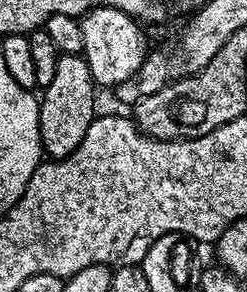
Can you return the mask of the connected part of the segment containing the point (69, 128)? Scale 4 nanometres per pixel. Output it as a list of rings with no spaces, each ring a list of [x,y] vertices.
[[[83,53],[61,54],[54,71],[54,80],[43,87],[40,100],[40,144],[49,159],[69,158],[82,144],[86,128],[98,117],[96,110],[98,87],[90,76]]]

